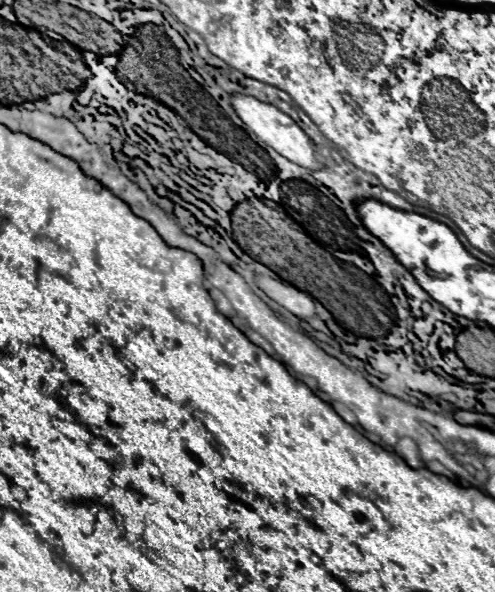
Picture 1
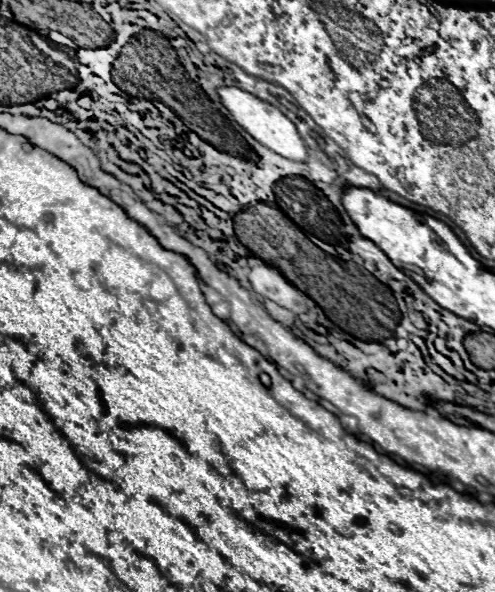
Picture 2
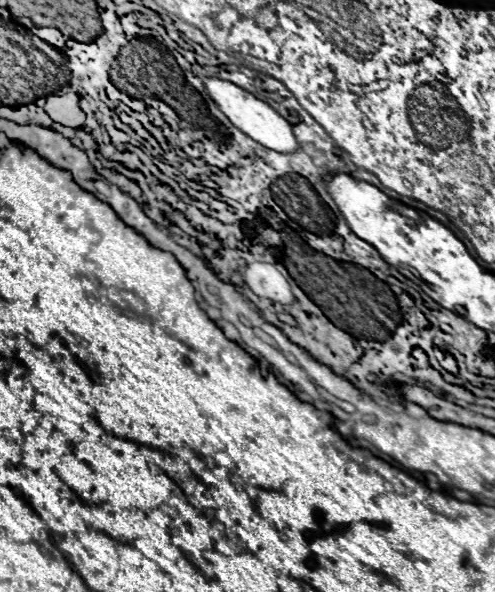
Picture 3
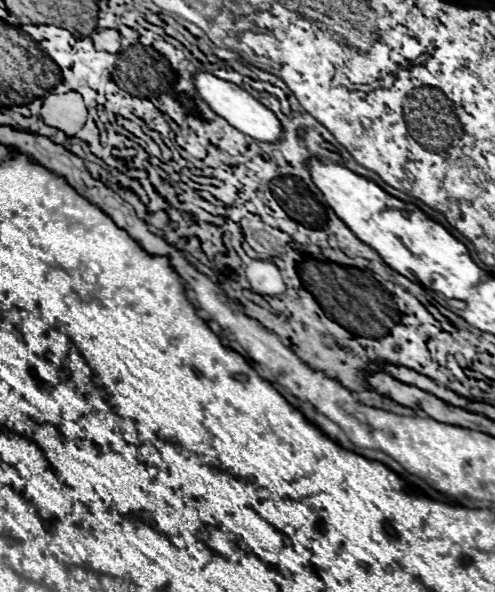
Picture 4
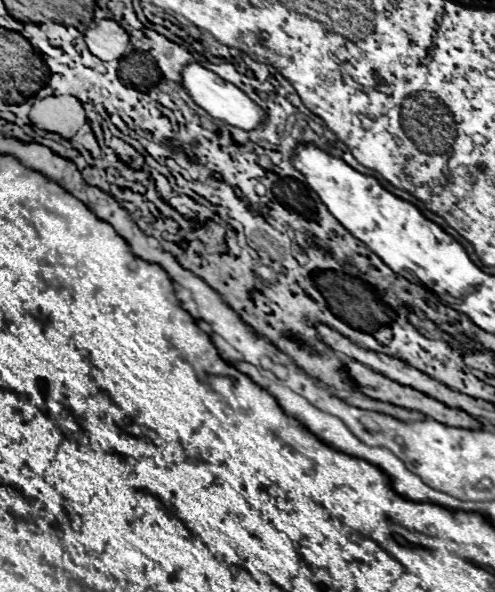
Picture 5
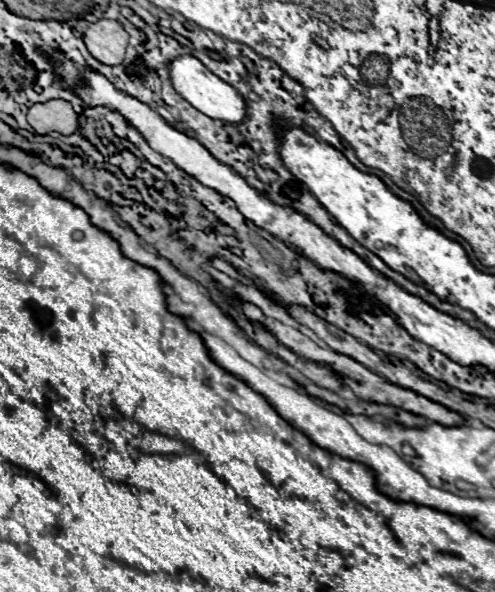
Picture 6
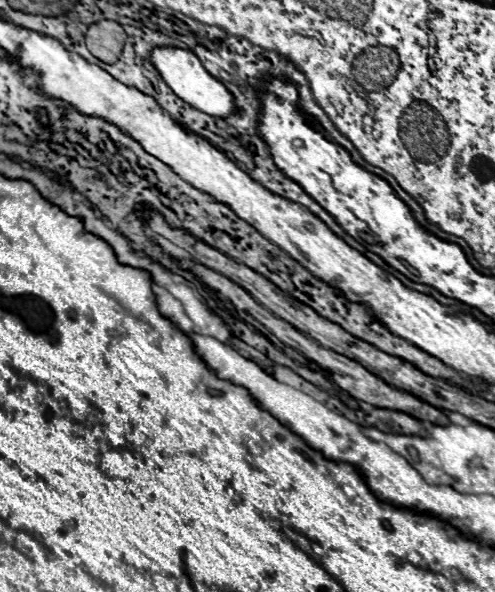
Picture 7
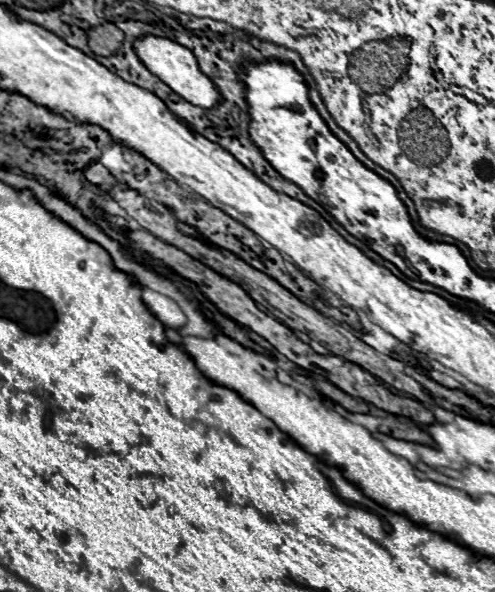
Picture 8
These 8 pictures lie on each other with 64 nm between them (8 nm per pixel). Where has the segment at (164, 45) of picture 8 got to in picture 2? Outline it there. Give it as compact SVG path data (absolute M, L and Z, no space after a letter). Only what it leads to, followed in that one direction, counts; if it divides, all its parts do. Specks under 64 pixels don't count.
M220 88L218 90L224 106L228 108L228 112L234 116L234 120L250 134L254 136L260 144L264 144L266 148L278 152L284 158L296 160L296 162L304 162L308 158L308 148L302 140L302 136L298 134L296 126L292 124L292 120L288 120L288 116L284 116L276 106L262 102L260 98L240 90L240 88Z

